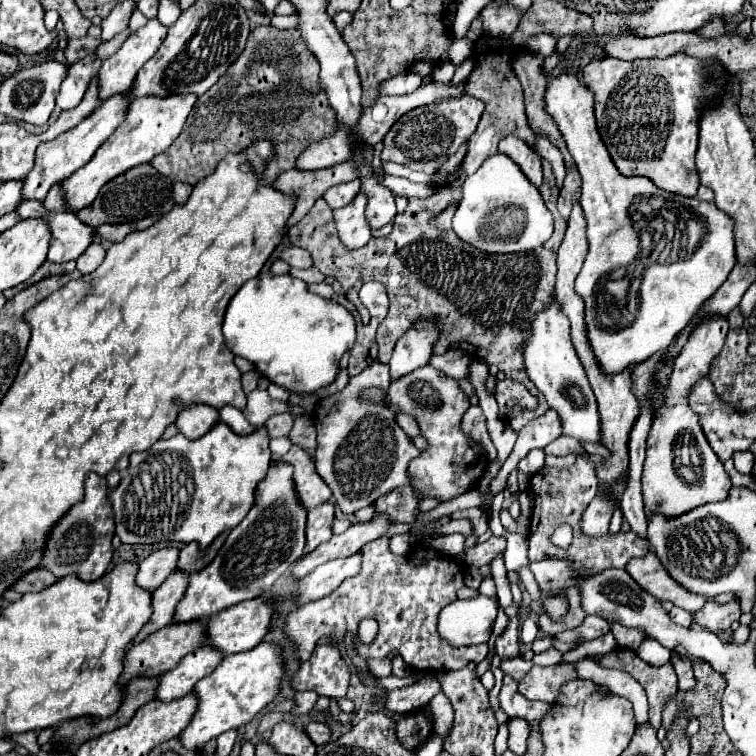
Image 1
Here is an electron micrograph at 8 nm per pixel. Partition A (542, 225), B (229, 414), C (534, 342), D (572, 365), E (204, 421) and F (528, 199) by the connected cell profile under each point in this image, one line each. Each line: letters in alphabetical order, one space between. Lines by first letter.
A F
B
C D
E

